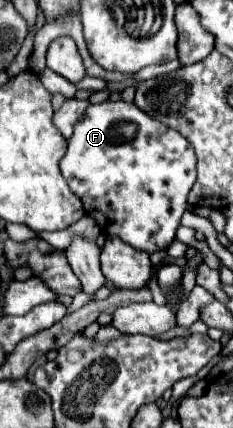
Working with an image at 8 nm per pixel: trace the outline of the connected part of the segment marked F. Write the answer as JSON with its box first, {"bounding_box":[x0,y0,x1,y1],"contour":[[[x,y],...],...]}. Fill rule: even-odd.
{"bounding_box":[60,101,196,255],"contour":[[[106,101],[90,105],[76,123],[68,139],[68,151],[60,161],[60,171],[72,193],[80,197],[84,211],[106,237],[120,237],[134,249],[152,255],[156,251],[166,251],[176,239],[180,219],[188,205],[188,193],[196,183],[196,155],[186,137],[148,117],[148,113],[140,111],[134,103]]]}

